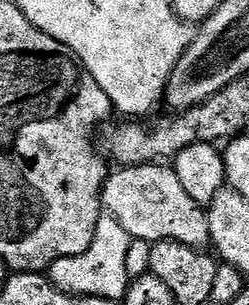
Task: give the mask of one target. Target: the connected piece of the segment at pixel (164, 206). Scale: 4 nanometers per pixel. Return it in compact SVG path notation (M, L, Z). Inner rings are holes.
M160 163L125 166L110 175L101 194L101 203L108 215L114 216L134 238L150 242L177 240L190 246L208 245L209 217L206 209L183 190L172 167L161 168Z

